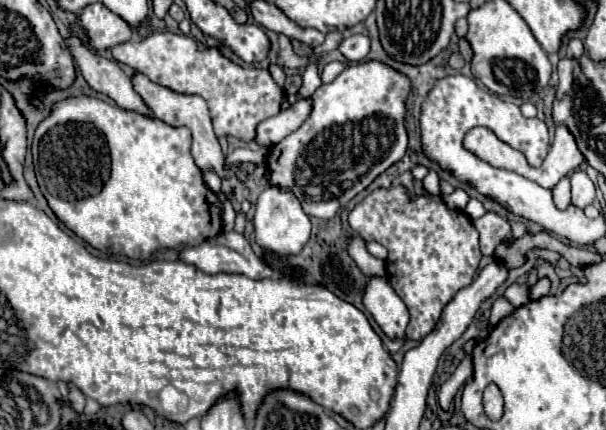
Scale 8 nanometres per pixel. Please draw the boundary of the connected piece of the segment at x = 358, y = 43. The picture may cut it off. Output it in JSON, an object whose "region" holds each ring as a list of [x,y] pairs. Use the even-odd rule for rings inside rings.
{"region":[[[354,34],[340,44],[340,52],[352,62],[362,60],[368,54],[368,50],[370,50],[370,40],[362,34]]]}

